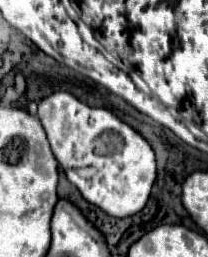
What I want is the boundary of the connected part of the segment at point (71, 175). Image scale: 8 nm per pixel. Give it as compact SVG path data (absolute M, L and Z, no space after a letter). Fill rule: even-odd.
M56 91L50 97L42 99L38 103L38 119L46 129L52 153L64 169L68 181L78 187L78 191L88 203L100 207L106 215L116 219L132 217L144 209L156 179L156 159L152 147L140 133L120 121L112 111L91 107L66 91Z

